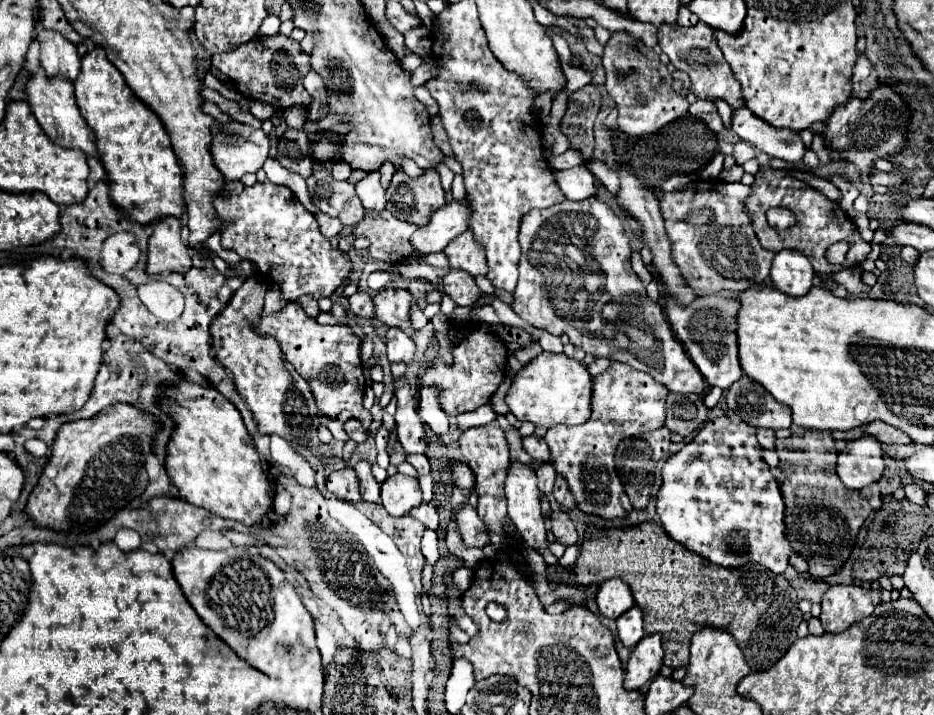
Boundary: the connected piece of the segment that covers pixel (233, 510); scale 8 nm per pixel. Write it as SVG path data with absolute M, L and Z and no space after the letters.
M188 380L164 390L160 404L176 420L176 430L166 452L166 472L180 496L220 518L246 526L270 526L272 482L262 470L256 446L238 408L216 388L202 388Z

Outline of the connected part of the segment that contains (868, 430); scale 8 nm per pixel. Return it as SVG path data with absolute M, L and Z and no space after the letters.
M872 422L862 428L862 434L874 434L878 440L884 444L908 444L908 436L904 436L898 428L892 428L890 424L884 422Z

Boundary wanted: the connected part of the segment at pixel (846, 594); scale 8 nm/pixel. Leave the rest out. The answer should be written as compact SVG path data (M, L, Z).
M834 584L822 596L822 626L826 632L846 630L850 624L870 616L876 604L880 604L878 590L852 584Z

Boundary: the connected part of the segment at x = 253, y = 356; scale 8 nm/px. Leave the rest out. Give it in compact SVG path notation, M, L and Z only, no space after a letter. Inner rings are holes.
M254 277L244 280L226 308L210 324L212 348L216 358L234 374L234 386L246 400L262 434L278 434L296 446L318 452L316 400L308 382L284 358L274 336L262 336L254 330L254 324L260 324L266 292L267 284L263 280Z

